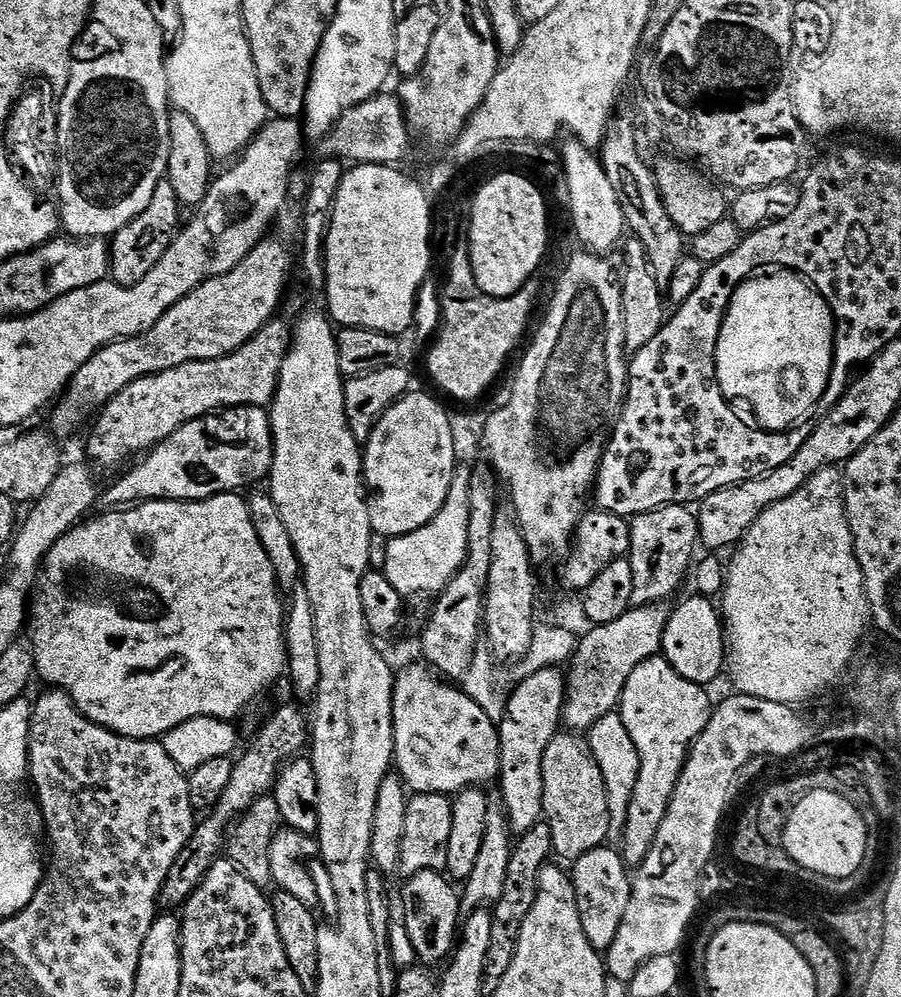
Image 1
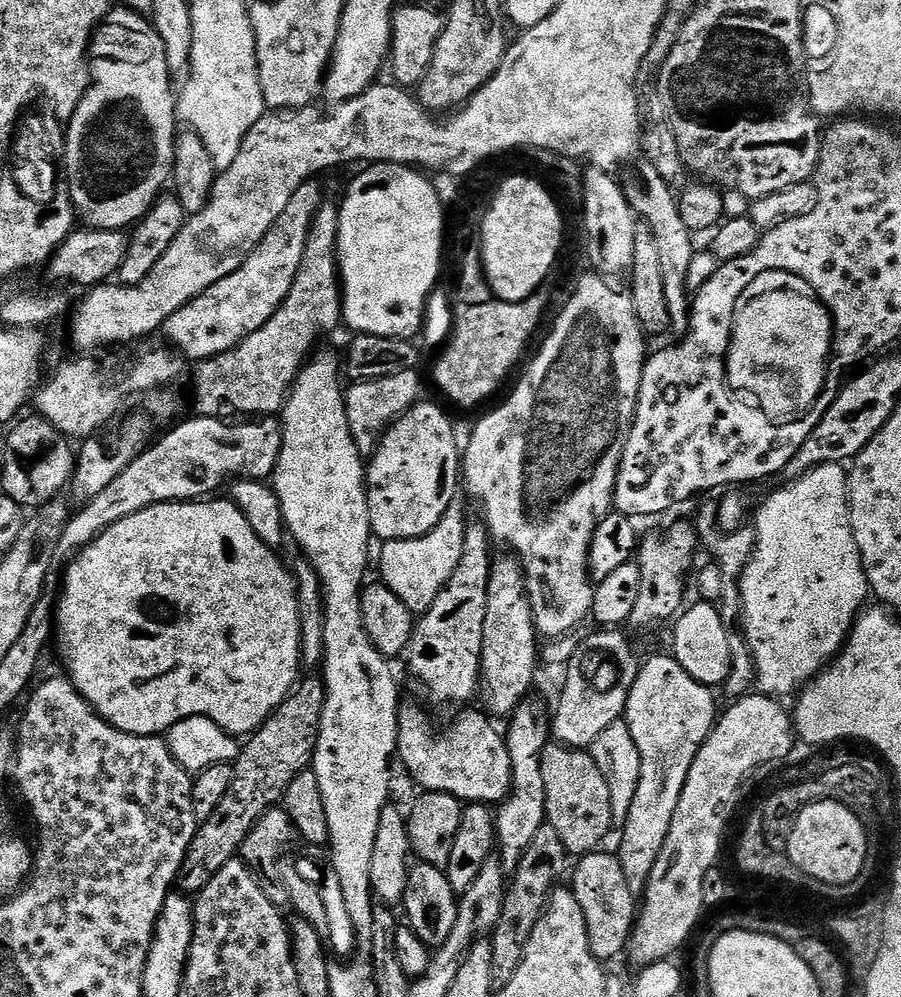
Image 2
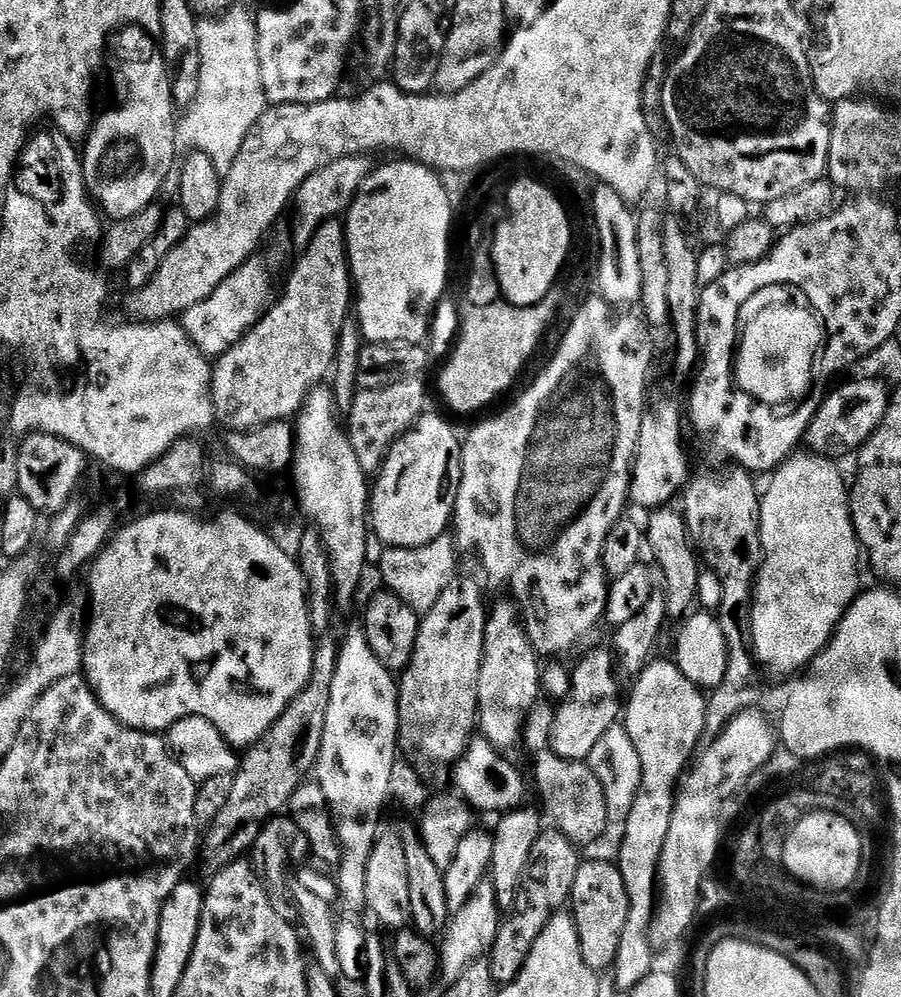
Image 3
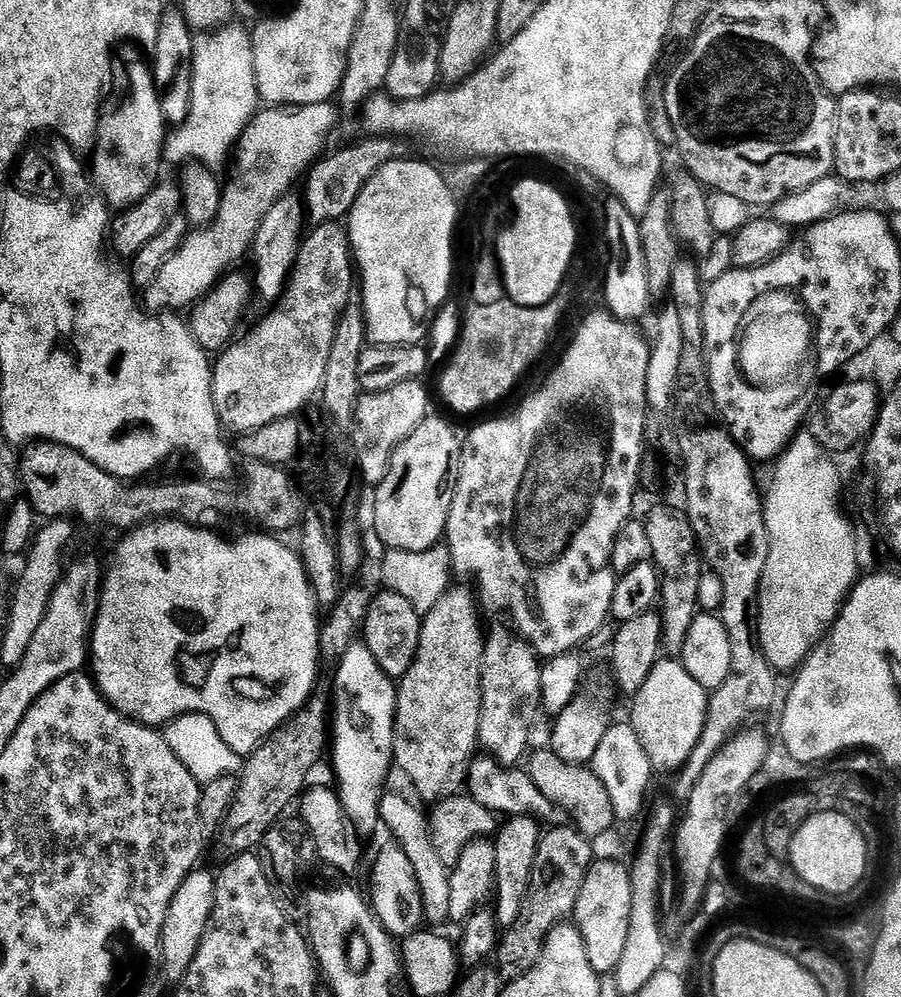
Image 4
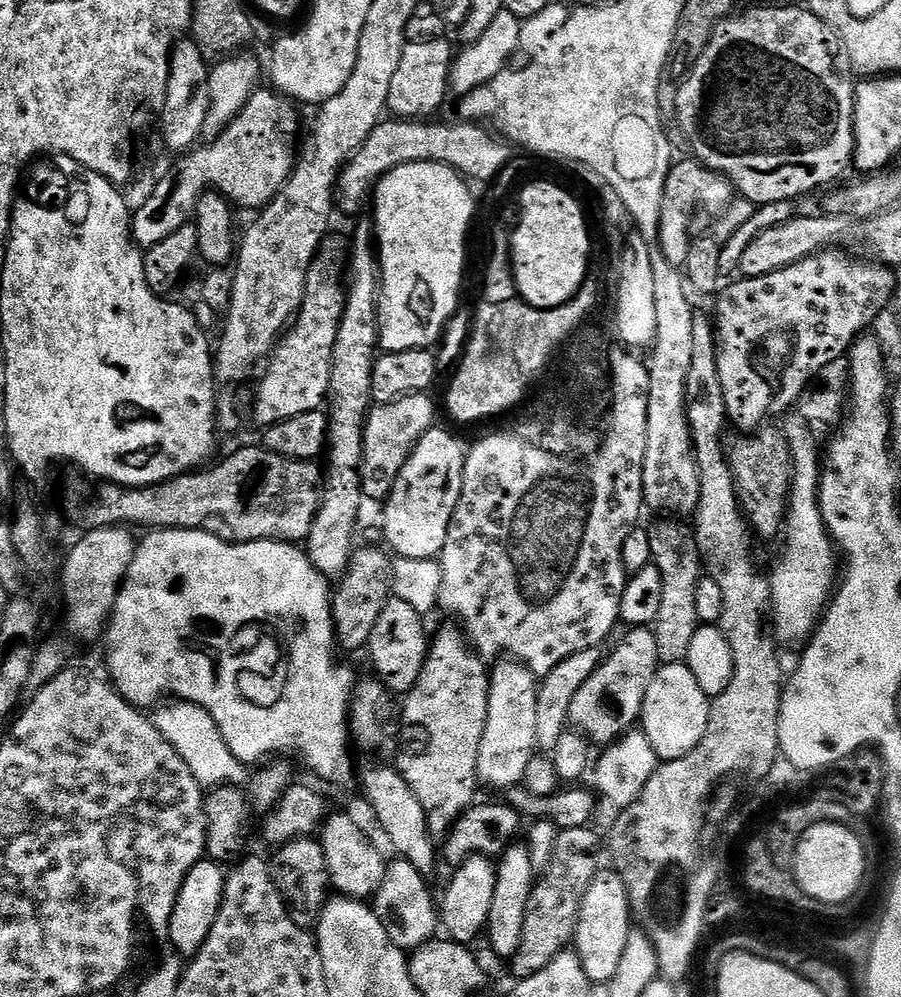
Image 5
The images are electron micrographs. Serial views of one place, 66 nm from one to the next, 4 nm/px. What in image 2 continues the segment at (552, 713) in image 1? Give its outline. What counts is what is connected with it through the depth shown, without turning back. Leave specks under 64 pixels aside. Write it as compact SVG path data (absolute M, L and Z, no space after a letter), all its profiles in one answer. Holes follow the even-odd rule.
M522 704L517 708L509 717L507 724L508 728L505 727L504 737L511 764L512 789L507 799L501 801L494 819L496 822L498 859L505 873L510 874L517 868L526 847L547 819L541 754L548 743L548 736L545 727L543 730L535 712L527 704Z

